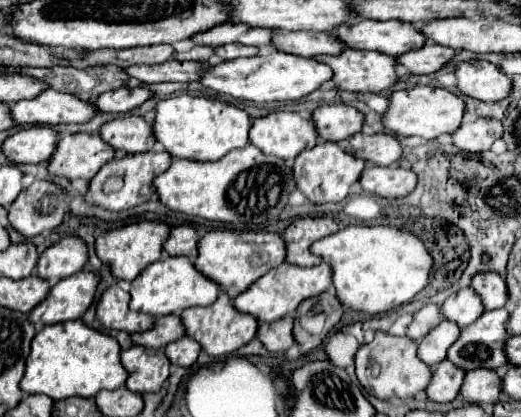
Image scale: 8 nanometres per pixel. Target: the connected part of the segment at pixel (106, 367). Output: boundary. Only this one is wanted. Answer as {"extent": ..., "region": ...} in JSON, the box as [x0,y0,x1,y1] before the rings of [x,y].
{"extent":[20,319,126,401],"region":[[[80,319],[62,325],[46,325],[32,339],[32,351],[26,359],[26,371],[20,389],[28,395],[44,393],[52,401],[68,397],[94,397],[102,389],[118,389],[126,381],[126,369],[120,363],[120,345],[114,337],[86,327]]]}

